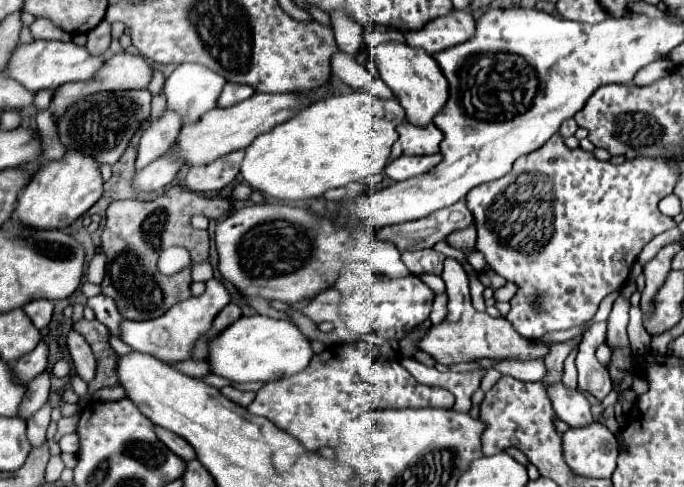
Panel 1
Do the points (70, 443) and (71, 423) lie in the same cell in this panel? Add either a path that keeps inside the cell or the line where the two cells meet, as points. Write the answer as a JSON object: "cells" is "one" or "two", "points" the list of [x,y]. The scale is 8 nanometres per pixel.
{"cells":"two","points":[[59,443],[59,440],[61,440],[62,437],[65,437],[66,435],[72,433],[76,433]]}

